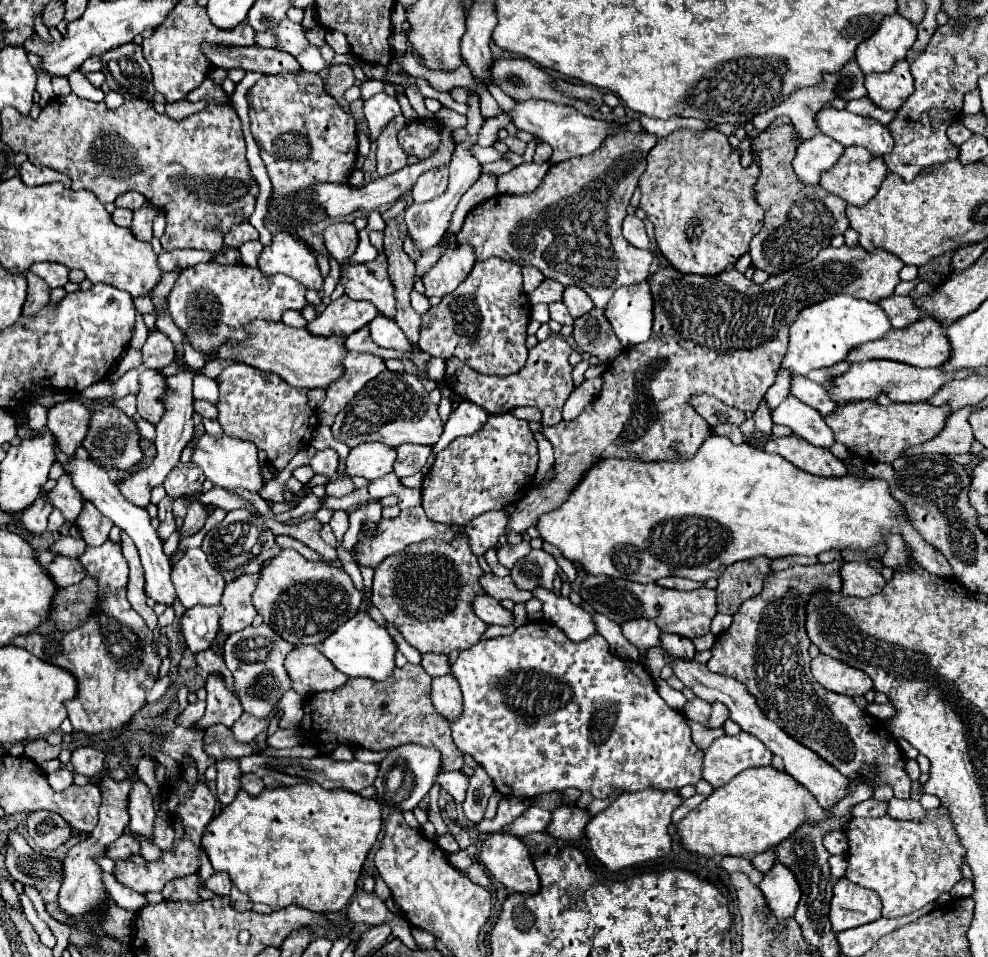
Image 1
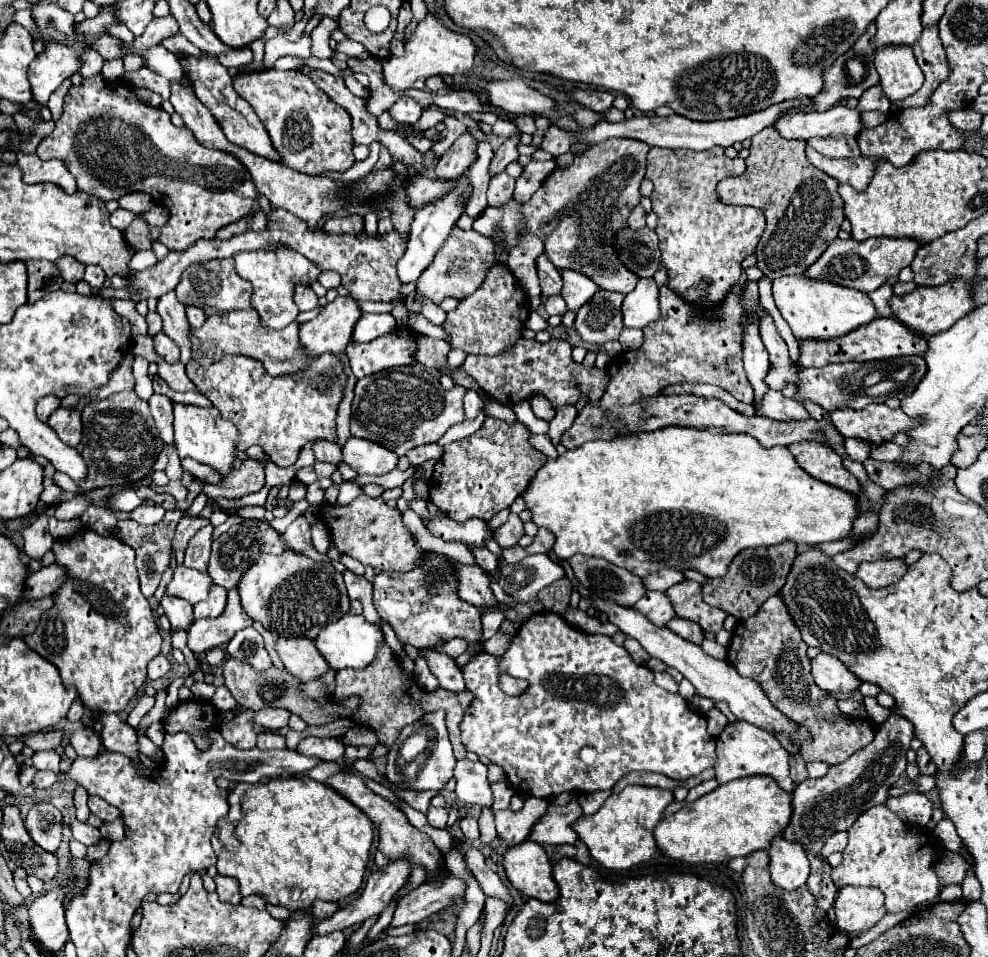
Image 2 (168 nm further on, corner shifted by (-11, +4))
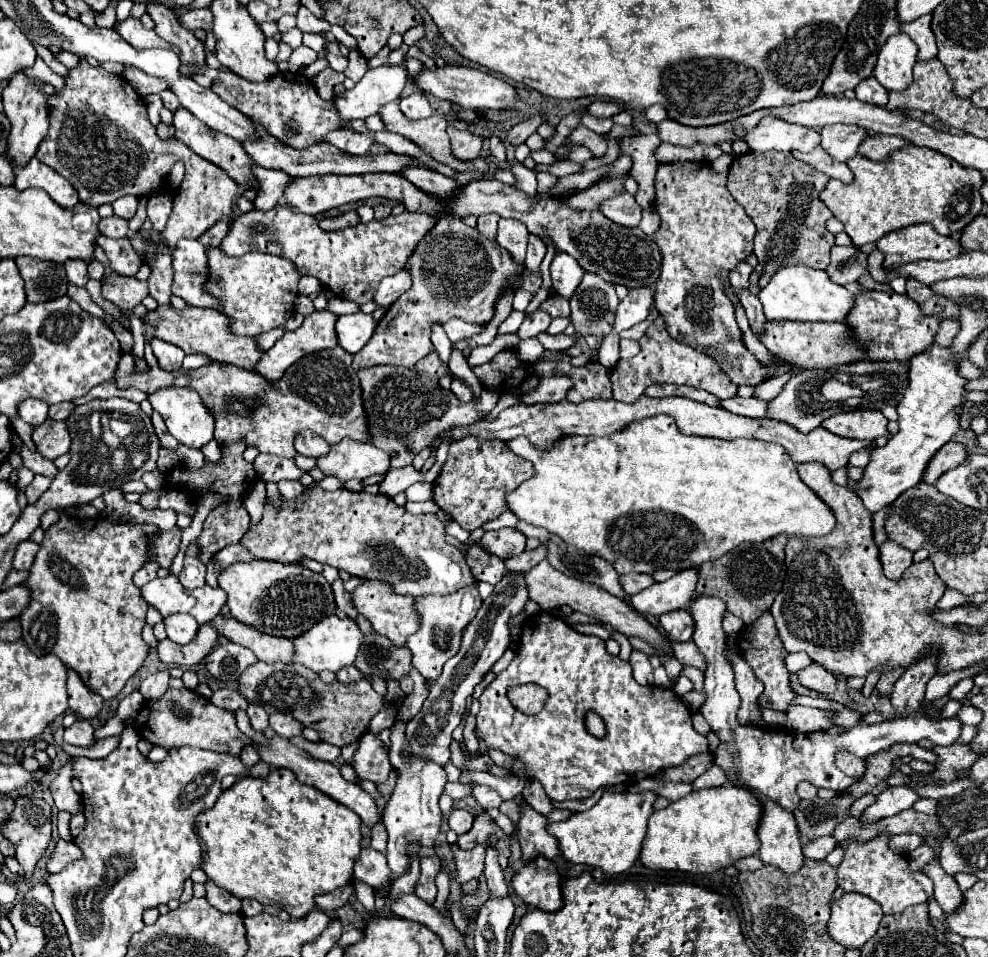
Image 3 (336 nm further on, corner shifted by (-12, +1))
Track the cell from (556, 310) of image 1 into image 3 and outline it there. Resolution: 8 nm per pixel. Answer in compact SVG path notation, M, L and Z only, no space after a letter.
M535 309L531 315L527 315L527 319L523 321L523 325L519 327L519 337L521 339L529 339L529 337L535 337L539 335L541 331L545 331L549 327L549 323L553 321L551 315L545 315L545 311L539 311Z

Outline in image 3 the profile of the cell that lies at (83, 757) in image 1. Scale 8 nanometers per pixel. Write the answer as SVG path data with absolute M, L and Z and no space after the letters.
M77 719L71 727L65 729L65 741L75 747L93 747L97 743L93 733L95 733L95 729L89 721Z

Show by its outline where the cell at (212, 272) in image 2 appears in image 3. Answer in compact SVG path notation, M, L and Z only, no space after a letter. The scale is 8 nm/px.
M181 239L181 243L177 243L177 249L173 251L173 269L173 295L183 297L185 303L193 307L221 307L221 299L213 299L213 295L205 291L209 265L207 247L201 241Z

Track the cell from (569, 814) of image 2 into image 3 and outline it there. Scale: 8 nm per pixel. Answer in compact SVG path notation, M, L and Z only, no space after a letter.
M519 799L519 807L521 807L521 817L515 827L515 835L523 851L521 857L523 863L535 859L537 855L545 855L547 859L557 857L559 843L557 839L553 839L553 835L547 833L547 825L549 825L547 815L541 815L539 811L531 809L531 805L525 803L523 799Z

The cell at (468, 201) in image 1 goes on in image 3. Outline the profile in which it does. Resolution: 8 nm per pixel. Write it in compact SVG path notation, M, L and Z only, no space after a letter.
M535 115L535 117L531 117L531 119L525 119L525 121L517 123L517 125L513 125L513 127L507 131L505 143L507 143L507 145L513 145L513 147L519 147L521 143L527 141L527 137L529 137L531 133L537 131L537 127L539 127L543 121L545 121L545 119L543 119L541 115Z

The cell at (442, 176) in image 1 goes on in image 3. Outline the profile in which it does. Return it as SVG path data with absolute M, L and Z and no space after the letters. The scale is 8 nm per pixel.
M453 127L447 129L449 133L449 139L451 139L451 151L457 159L475 159L479 157L479 151L481 151L481 137L479 135L473 135L469 131L457 131Z

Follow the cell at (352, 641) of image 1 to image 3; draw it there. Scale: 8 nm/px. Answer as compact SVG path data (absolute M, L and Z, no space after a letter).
M331 615L331 617L325 617L321 623L317 623L317 627L311 627L307 633L293 639L295 663L301 663L301 665L313 669L315 673L319 673L323 669L329 669L335 673L347 665L355 665L355 659L361 651L363 641L365 641L365 637L353 619L339 619L337 615Z

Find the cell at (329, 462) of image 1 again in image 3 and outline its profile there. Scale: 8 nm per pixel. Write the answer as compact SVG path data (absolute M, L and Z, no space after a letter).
M303 431L297 435L295 449L297 449L297 453L301 453L305 457L315 457L315 459L329 453L329 445L325 443L325 439L321 439L319 435L315 435L311 431Z

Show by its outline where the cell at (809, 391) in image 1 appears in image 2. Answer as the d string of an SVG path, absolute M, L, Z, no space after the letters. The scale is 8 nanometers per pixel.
M770 314L760 316L758 330L760 330L760 338L762 338L762 342L764 342L764 346L768 348L768 354L770 354L770 370L764 378L766 386L772 388L772 390L780 390L786 382L796 384L800 366L790 362L788 346L780 338L780 334L776 332L776 326L774 326Z

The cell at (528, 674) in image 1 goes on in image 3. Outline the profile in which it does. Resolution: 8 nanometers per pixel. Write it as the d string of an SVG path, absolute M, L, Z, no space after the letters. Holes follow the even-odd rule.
M535 613L527 617L521 629L519 647L511 665L501 671L479 697L481 711L477 715L477 735L485 741L487 749L499 749L517 757L529 779L543 785L553 801L587 799L597 789L617 783L637 783L643 777L653 777L669 767L683 765L691 755L709 753L707 737L697 733L691 723L689 707L671 691L653 685L639 685L633 679L631 665L615 655L609 655L605 641L599 637L577 633L571 625L551 613ZM537 683L549 691L549 699L541 713L525 715L517 711L507 699L507 687ZM593 711L605 723L605 737L593 737L585 727L585 715Z

